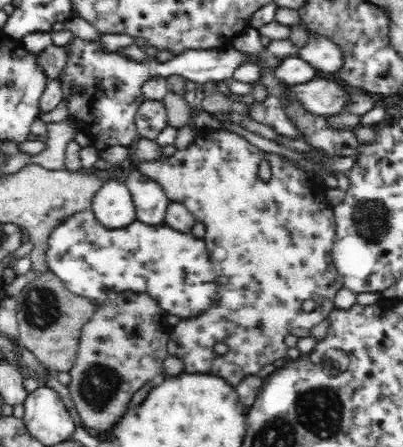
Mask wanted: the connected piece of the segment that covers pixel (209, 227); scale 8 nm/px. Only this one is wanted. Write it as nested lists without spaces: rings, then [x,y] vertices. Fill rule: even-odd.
[[[213,129],[213,131],[199,131],[195,139],[184,150],[177,150],[171,157],[165,160],[151,163],[137,162],[137,167],[148,175],[150,179],[160,181],[161,185],[168,191],[170,202],[178,202],[187,206],[187,209],[194,215],[197,223],[205,225],[206,248],[213,269],[216,273],[216,281],[219,289],[217,289],[217,301],[211,305],[211,309],[207,309],[201,317],[195,319],[182,319],[172,327],[169,333],[167,349],[169,354],[179,356],[185,364],[187,373],[213,373],[223,377],[225,381],[229,381],[231,385],[239,385],[243,381],[243,377],[247,375],[257,375],[263,367],[279,361],[279,359],[288,359],[287,350],[290,348],[285,344],[287,335],[296,335],[303,337],[308,335],[309,330],[315,325],[319,325],[323,320],[327,319],[330,311],[335,309],[335,293],[343,288],[343,276],[338,273],[332,258],[332,247],[336,239],[336,224],[334,221],[334,207],[326,200],[325,186],[317,184],[307,171],[295,170],[291,163],[283,160],[283,157],[277,153],[265,152],[244,139],[235,131],[226,131],[226,129]],[[262,160],[267,160],[271,166],[271,177],[269,181],[261,181],[259,177],[259,164]],[[217,343],[225,343],[227,345],[227,353],[219,355],[215,351]]]

